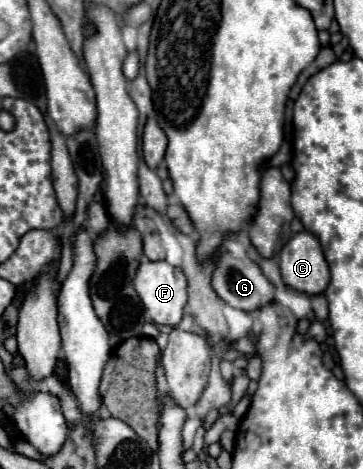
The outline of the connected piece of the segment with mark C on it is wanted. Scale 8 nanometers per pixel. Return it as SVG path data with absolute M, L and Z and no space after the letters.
M310 232L292 236L280 252L280 274L288 288L308 296L322 294L330 282L330 270L320 242Z

